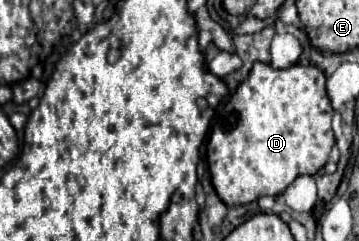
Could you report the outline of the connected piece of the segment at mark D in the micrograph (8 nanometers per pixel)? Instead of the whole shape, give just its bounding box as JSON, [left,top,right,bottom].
[208,62,334,206]

